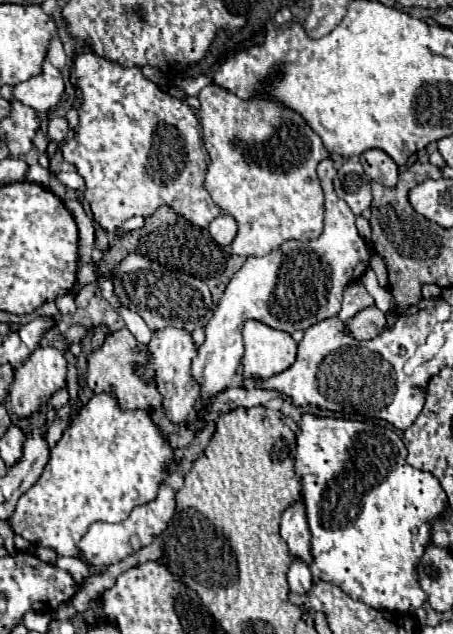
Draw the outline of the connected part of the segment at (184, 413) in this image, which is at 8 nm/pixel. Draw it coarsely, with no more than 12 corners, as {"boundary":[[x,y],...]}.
{"boundary":[[157,331],[135,367],[163,395],[165,417],[187,421],[199,399],[189,331]]}

